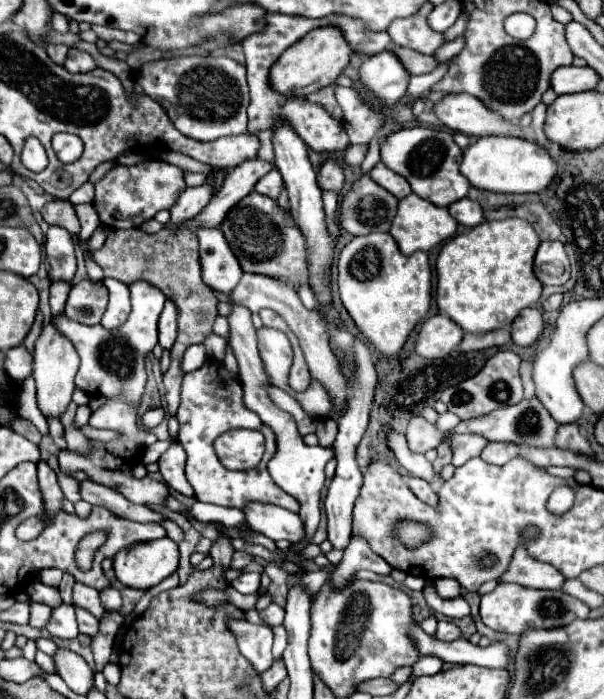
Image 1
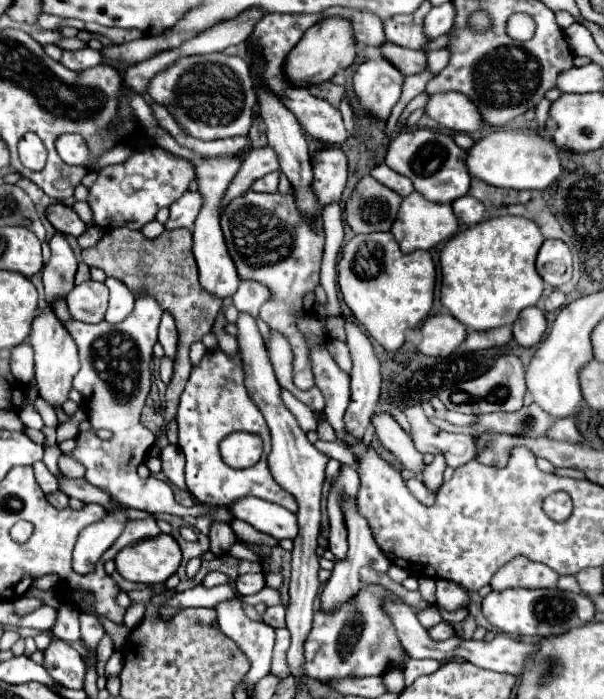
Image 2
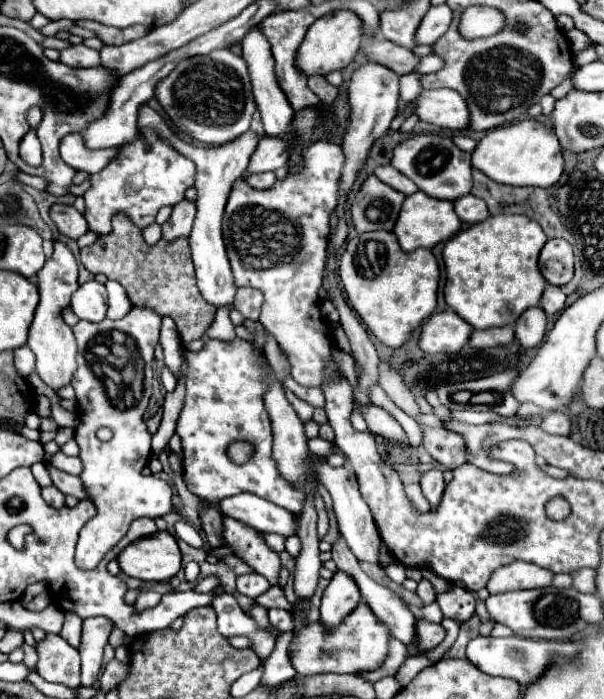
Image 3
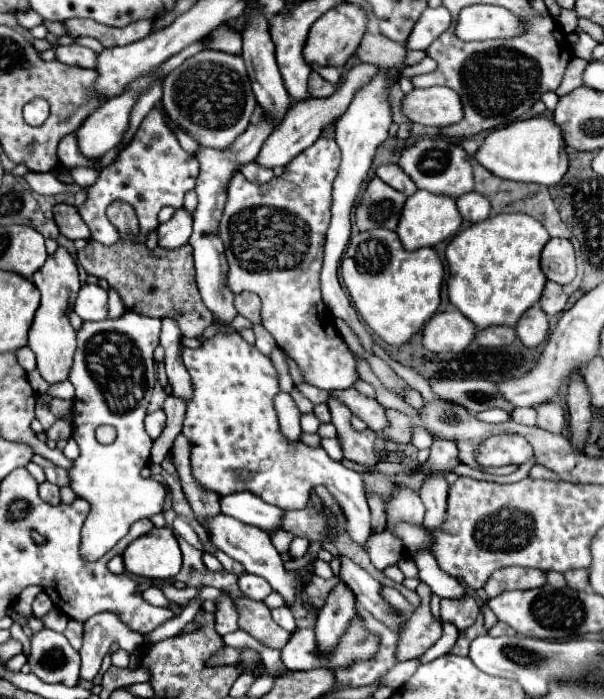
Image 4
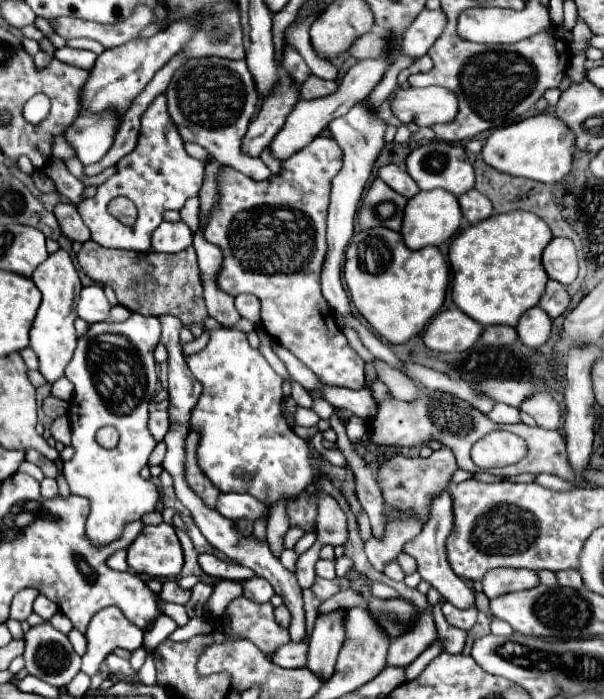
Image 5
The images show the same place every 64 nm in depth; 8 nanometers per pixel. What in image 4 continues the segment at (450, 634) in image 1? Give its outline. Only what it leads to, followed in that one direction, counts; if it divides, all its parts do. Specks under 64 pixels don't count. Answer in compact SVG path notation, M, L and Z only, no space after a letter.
M420 582L416 592L421 598L421 604L406 620L404 632L398 634L398 648L396 648L398 662L420 658L442 636L442 624L432 616L430 610L432 595L430 587Z

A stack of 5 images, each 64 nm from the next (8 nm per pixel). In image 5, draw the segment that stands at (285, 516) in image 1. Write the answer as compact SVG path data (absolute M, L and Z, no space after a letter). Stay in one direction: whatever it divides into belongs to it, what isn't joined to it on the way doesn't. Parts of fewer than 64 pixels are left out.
M220 494L216 500L216 510L230 520L256 520L268 512L268 506L264 506L260 500L248 494Z

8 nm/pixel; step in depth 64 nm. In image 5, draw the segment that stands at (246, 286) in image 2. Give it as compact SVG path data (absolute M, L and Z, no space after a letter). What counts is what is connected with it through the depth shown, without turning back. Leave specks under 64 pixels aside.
M252 294L236 296L236 310L242 318L250 320L252 324L260 324L260 302Z

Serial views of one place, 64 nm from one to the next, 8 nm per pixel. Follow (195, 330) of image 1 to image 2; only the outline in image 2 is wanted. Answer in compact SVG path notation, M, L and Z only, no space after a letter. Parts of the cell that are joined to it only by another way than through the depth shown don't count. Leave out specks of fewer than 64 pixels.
M126 226L108 230L102 240L88 250L82 250L82 260L90 268L100 268L106 272L106 276L112 276L128 286L134 294L146 294L158 300L160 308L164 312L170 312L176 320L178 328L178 358L174 362L174 378L170 386L166 388L166 406L164 406L164 426L162 432L168 430L168 424L176 418L178 400L184 392L184 384L190 376L192 364L190 364L190 344L202 340L204 334L210 332L222 302L214 296L210 296L204 288L200 288L198 282L198 268L196 260L192 256L192 234L186 228L162 232L156 240L148 240L140 230L130 230Z

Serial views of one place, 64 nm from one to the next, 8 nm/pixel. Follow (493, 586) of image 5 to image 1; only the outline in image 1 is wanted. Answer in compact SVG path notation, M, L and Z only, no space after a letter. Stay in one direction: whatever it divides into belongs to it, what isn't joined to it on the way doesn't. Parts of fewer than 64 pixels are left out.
M518 548L513 554L508 570L498 578L500 584L520 584L528 588L546 588L546 590L560 590L564 584L564 576L552 566L538 566L526 554L525 548Z

